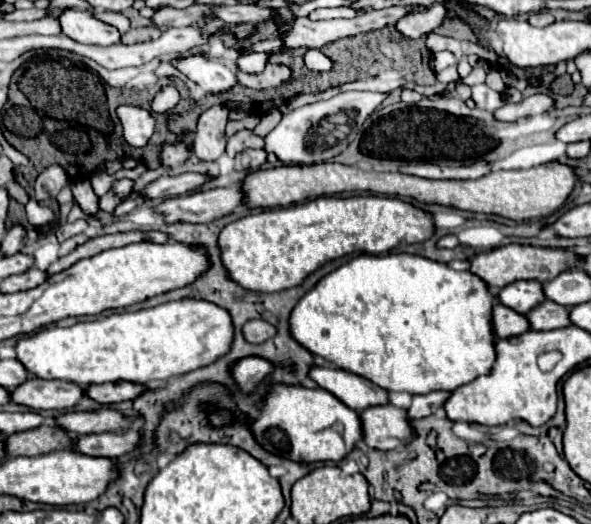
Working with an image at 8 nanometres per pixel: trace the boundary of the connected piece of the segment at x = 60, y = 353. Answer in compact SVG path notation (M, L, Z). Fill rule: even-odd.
M180 299L150 309L114 313L110 317L76 323L66 329L46 327L36 331L34 335L22 337L16 345L16 353L18 359L24 363L24 367L28 369L28 373L40 379L66 379L82 387L90 387L108 381L134 381L134 383L148 383L154 379L166 381L170 377L190 373L224 357L230 351L232 339L234 339L234 323L226 309L202 299Z

